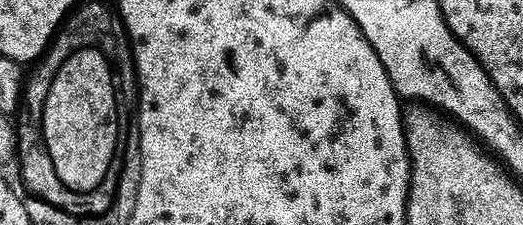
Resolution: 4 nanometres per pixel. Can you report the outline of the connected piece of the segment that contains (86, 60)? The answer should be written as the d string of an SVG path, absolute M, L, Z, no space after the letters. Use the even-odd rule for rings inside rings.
M85 47L66 57L66 62L58 67L52 89L48 89L42 110L42 136L48 145L48 157L52 157L52 169L56 169L56 177L60 177L68 189L93 190L111 170L110 147L114 147L114 137L119 134L120 128L118 123L110 123L110 119L114 119L114 103L119 100L118 95L110 99L110 91L114 87L116 76L104 52L97 47Z

